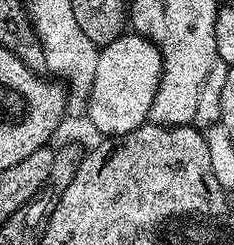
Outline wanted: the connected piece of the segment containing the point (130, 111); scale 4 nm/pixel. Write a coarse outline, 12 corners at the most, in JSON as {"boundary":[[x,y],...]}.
{"boundary":[[127,31],[101,46],[85,116],[103,135],[147,124],[162,56]]}

